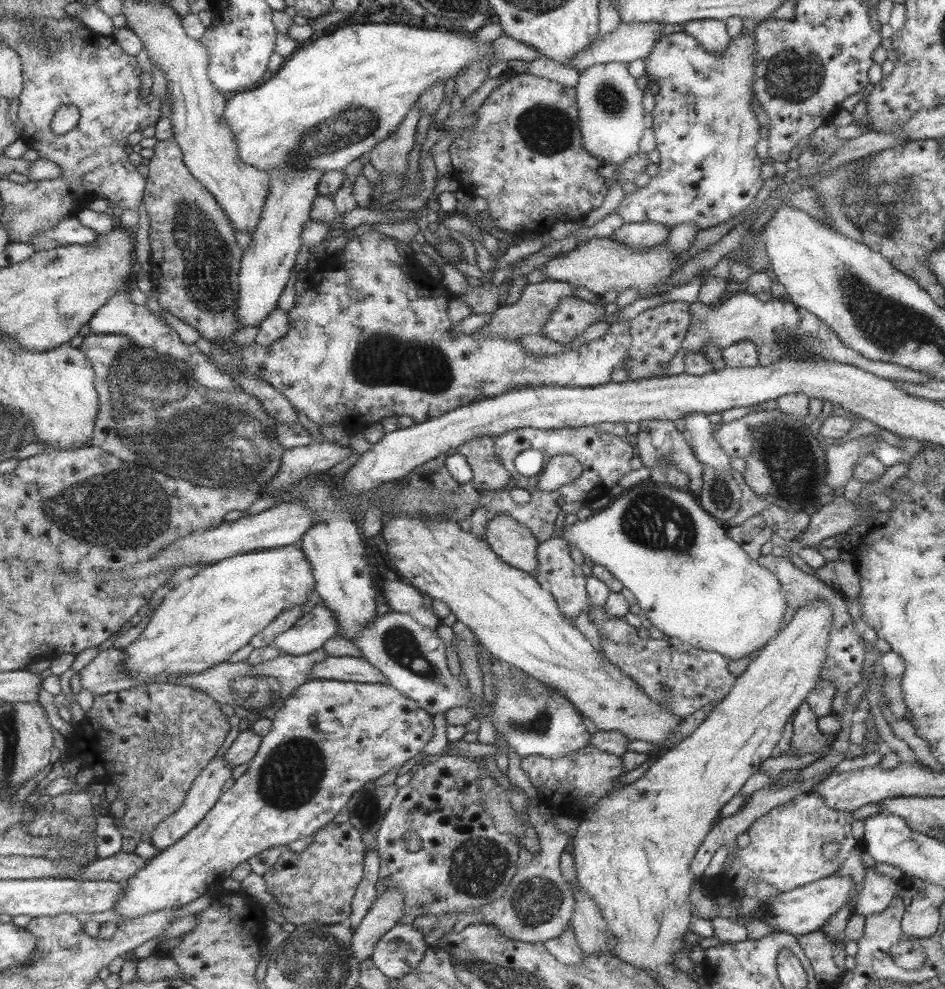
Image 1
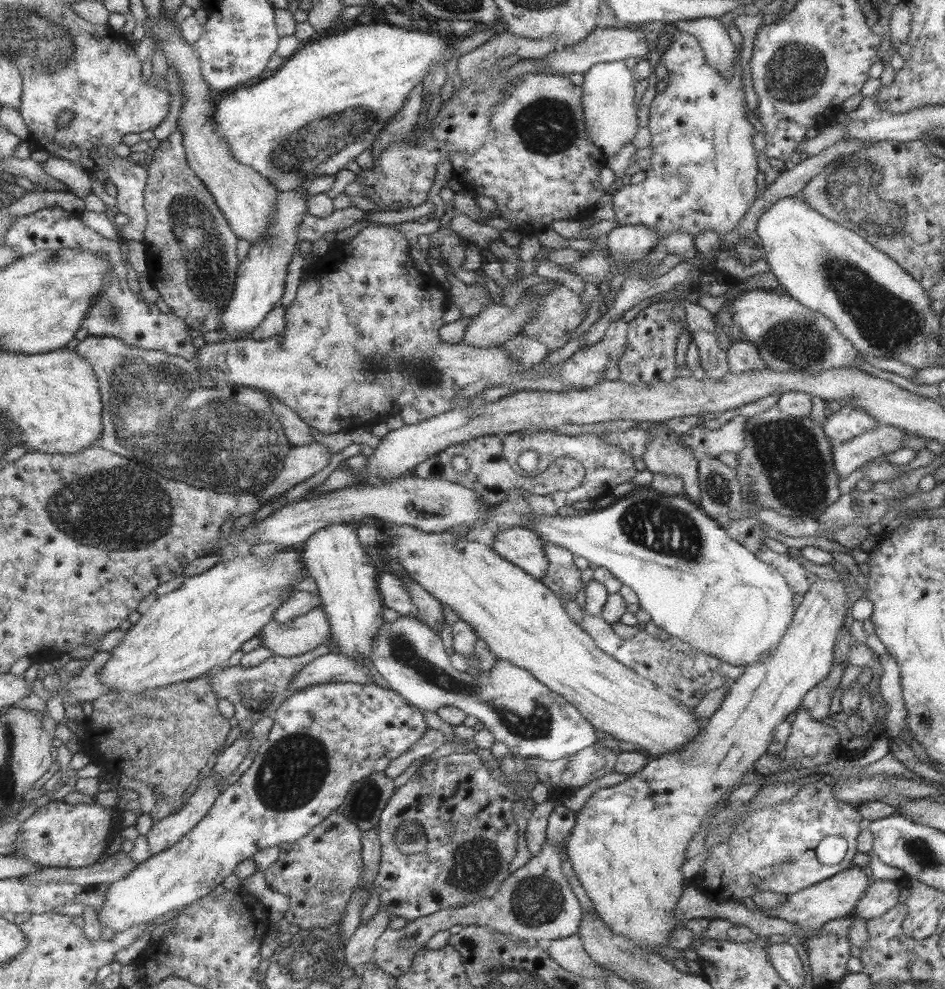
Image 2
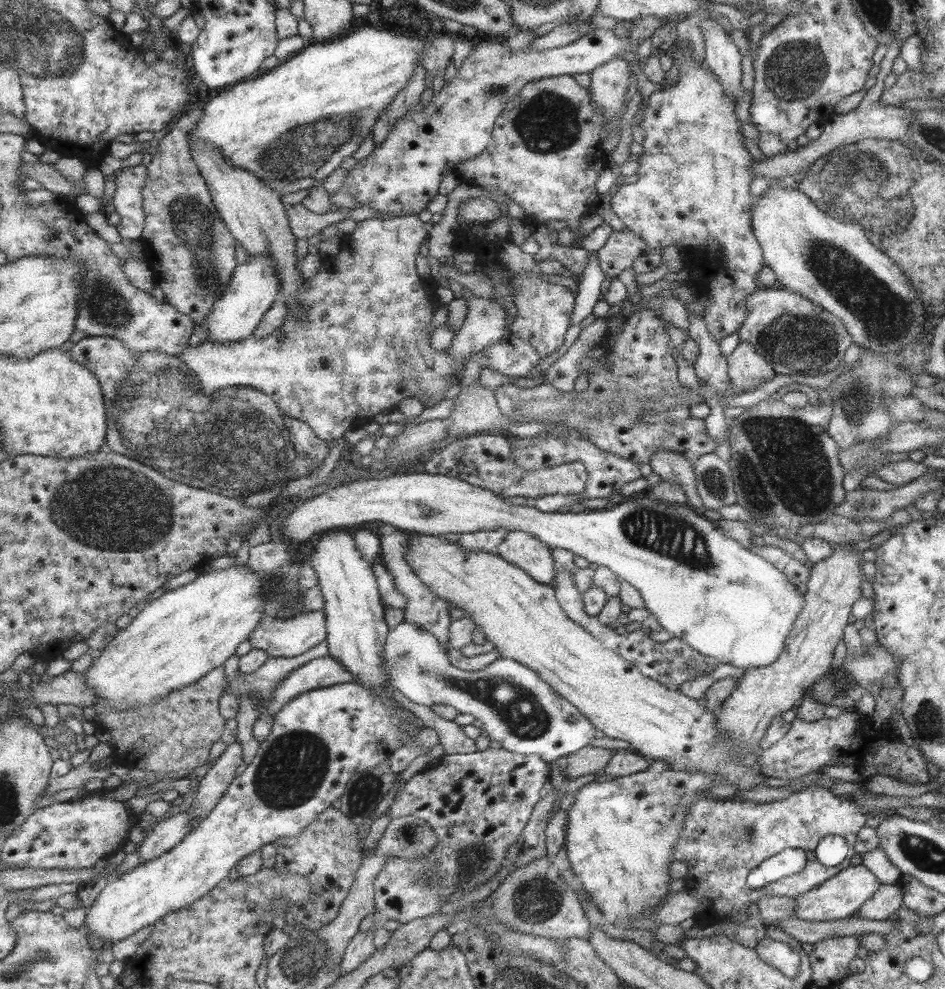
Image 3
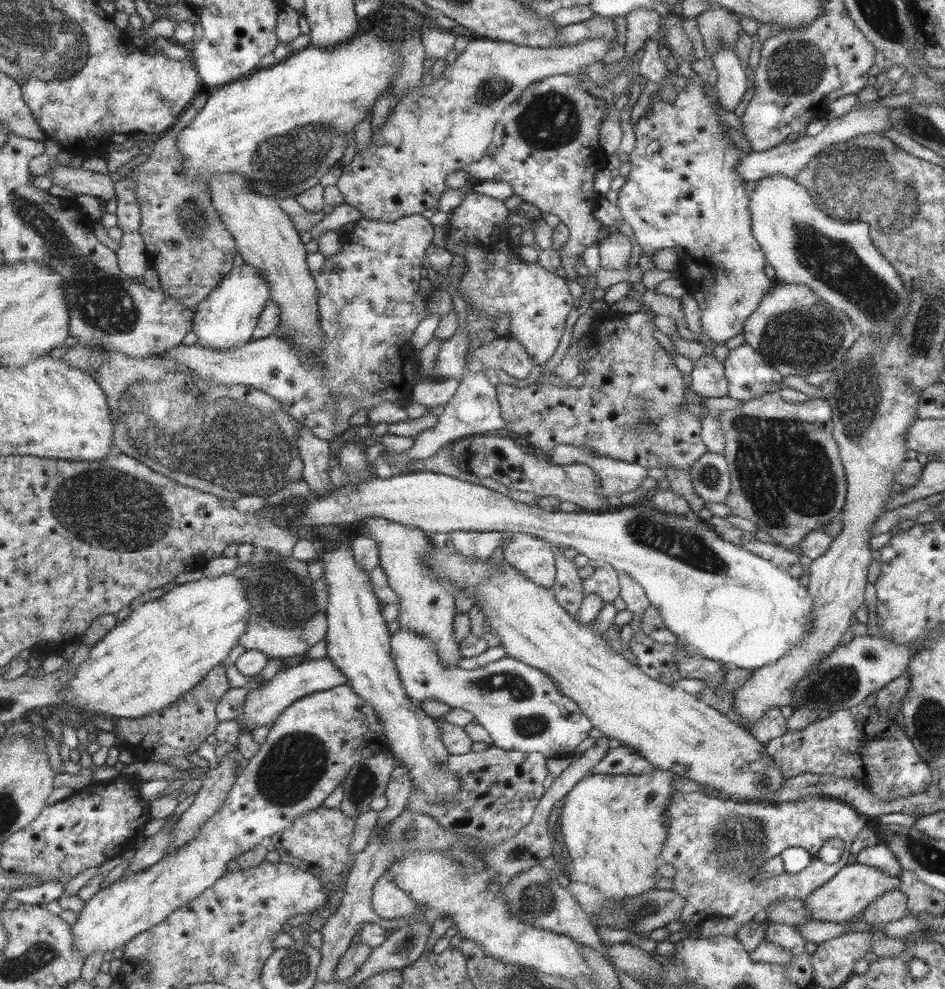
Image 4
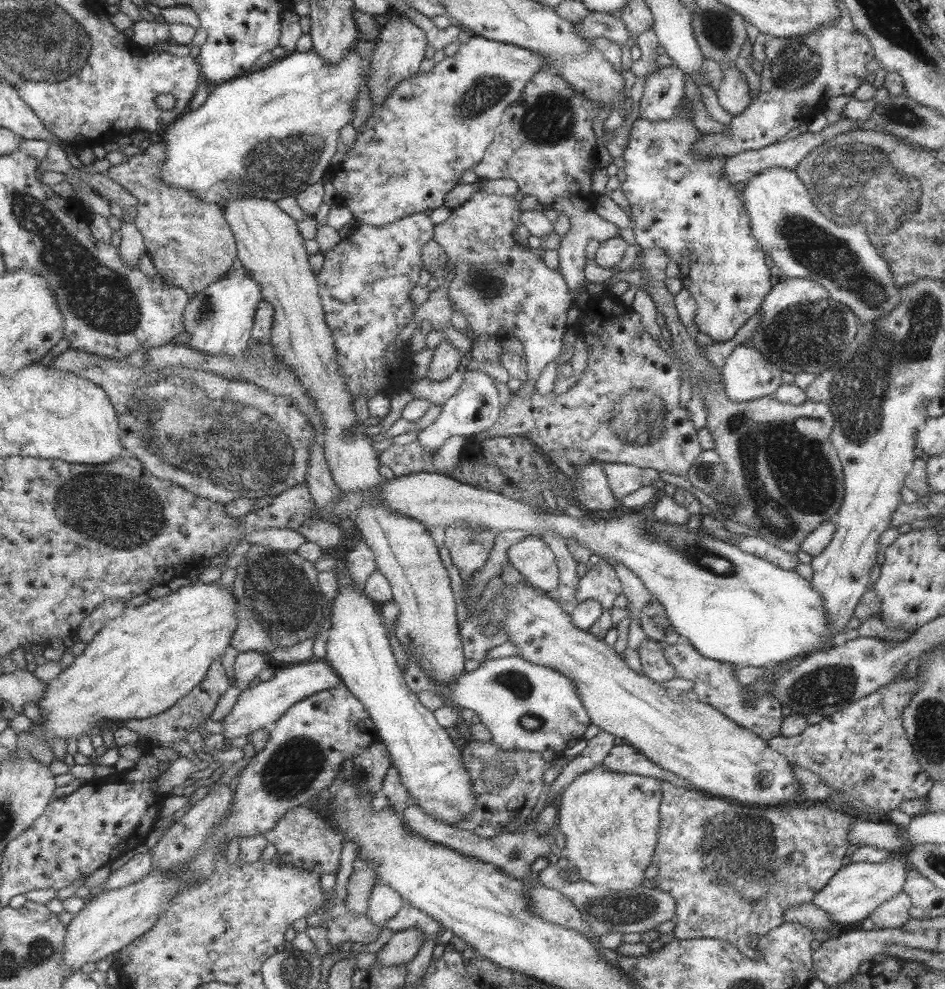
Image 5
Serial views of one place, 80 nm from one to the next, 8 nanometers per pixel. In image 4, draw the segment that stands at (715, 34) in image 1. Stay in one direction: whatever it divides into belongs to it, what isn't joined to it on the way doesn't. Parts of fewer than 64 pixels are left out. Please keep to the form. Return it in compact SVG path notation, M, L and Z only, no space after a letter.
M721 47L719 50L714 50L709 56L717 73L717 83L714 88L719 106L727 112L732 112L749 87L745 71L731 47Z

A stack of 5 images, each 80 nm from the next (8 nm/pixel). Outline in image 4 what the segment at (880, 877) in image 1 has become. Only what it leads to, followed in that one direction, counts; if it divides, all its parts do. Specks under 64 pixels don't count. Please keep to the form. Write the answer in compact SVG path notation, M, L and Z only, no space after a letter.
M897 889L884 892L879 898L872 900L860 919L869 924L887 924L901 920L906 914L905 894L901 894Z

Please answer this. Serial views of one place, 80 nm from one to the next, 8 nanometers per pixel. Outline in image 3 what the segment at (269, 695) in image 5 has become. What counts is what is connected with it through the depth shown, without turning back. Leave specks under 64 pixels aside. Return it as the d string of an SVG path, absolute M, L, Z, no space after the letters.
M330 654L305 663L284 680L272 696L272 701L263 709L262 716L274 717L286 704L303 693L327 688L334 684L359 683L360 680L347 667Z

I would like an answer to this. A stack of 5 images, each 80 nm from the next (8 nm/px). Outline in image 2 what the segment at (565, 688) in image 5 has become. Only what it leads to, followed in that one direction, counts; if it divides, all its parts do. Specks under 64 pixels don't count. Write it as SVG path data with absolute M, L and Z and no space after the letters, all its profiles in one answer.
M399 615L393 621L381 623L372 644L370 658L378 680L385 687L402 695L409 704L420 711L429 712L437 712L437 709L443 707L457 708L466 716L477 719L481 727L489 730L497 742L505 744L509 752L517 757L559 760L597 742L593 725L583 718L574 705L535 680L530 672L517 668L506 660L498 659L487 673L480 671L476 676L469 676L466 672L453 669L448 663L447 653L443 651L439 634L415 616Z

